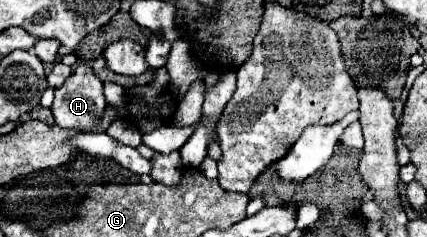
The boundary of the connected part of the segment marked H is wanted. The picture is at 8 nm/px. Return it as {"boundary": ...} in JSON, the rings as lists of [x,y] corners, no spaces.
{"boundary":[[[80,62],[72,76],[56,88],[56,98],[52,104],[54,120],[60,128],[88,130],[98,126],[104,110],[106,100],[102,82],[88,64]]]}

